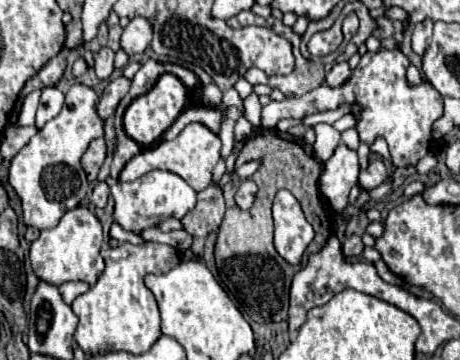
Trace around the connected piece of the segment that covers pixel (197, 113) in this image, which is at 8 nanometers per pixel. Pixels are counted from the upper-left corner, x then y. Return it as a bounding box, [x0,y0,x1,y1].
[163,106,223,139]

